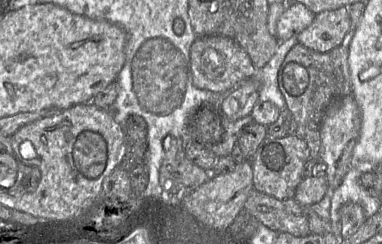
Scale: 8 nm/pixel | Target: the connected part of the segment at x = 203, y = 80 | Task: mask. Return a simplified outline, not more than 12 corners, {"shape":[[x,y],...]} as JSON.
{"shape":[[197,37],[193,84],[231,92],[258,70],[232,38]]}

